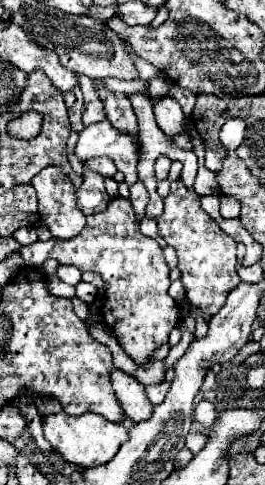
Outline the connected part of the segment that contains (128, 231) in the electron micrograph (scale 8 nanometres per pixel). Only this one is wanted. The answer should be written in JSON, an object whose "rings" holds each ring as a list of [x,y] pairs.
{"rings":[[[116,196],[104,212],[86,216],[86,226],[78,236],[60,242],[54,238],[46,242],[38,240],[30,246],[22,246],[20,254],[28,266],[56,258],[60,264],[76,266],[80,272],[100,274],[106,288],[102,320],[112,328],[124,352],[140,364],[150,362],[150,354],[168,342],[168,334],[180,322],[178,304],[168,294],[170,268],[164,260],[162,248],[156,240],[146,238],[138,230],[136,214],[128,198]]]}

